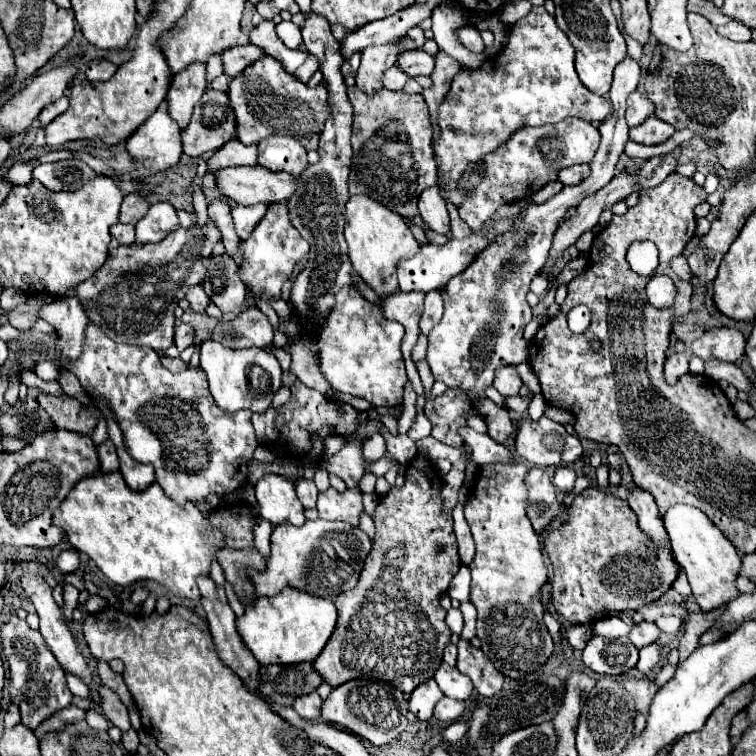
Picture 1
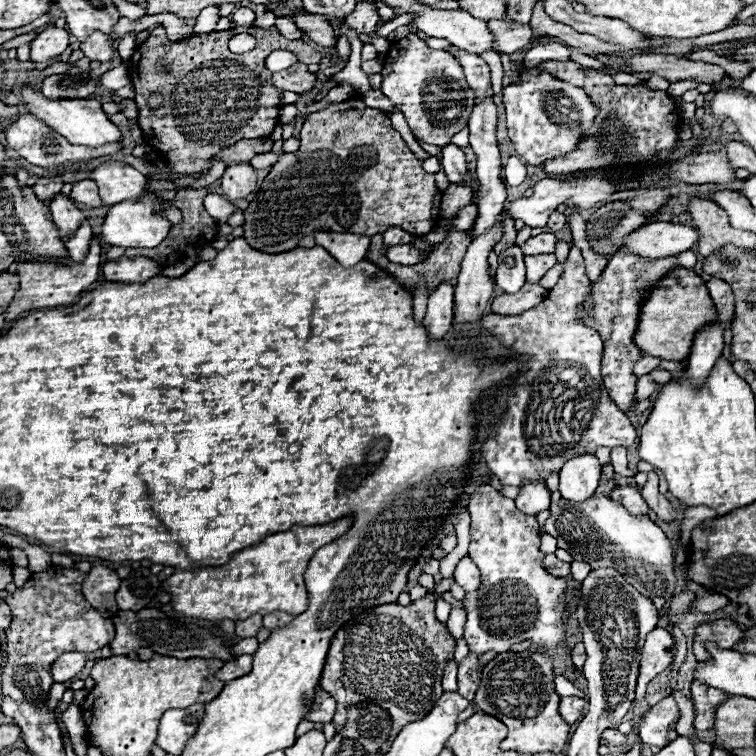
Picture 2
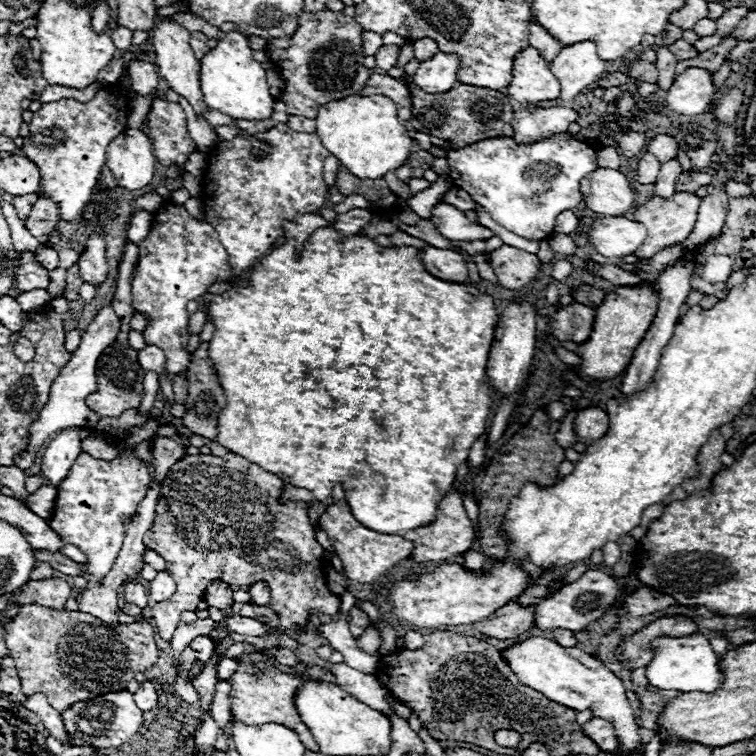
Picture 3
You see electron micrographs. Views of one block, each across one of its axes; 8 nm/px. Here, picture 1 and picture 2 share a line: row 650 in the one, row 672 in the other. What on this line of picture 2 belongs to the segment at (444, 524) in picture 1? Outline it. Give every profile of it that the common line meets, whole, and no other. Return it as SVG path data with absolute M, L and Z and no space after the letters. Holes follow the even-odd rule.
M426 594L408 606L374 606L346 622L334 634L320 686L338 702L338 710L332 718L336 730L344 726L346 706L360 700L372 700L392 716L392 736L396 736L404 724L420 720L432 710L432 704L444 692L442 674L446 660L456 648L456 640L434 616L434 600L432 594Z

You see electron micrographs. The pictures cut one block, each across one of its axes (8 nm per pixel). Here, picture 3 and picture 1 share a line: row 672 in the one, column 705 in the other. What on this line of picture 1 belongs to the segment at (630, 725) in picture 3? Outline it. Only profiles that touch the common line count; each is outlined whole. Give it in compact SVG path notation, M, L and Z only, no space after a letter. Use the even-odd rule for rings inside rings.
M676 504L666 512L664 526L672 542L674 558L680 562L682 570L686 572L688 582L692 586L692 594L702 612L720 608L740 596L736 588L736 578L740 574L742 560L734 550L732 542L706 518L704 512L688 504Z

